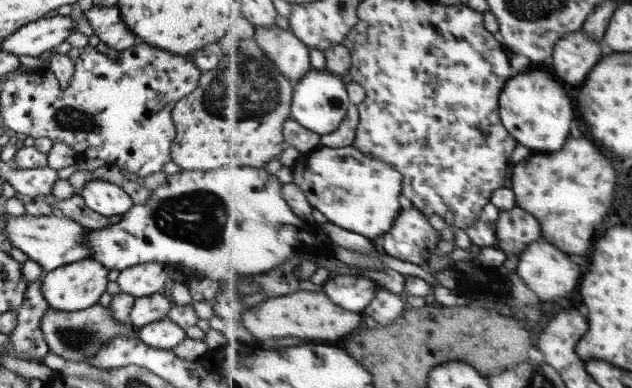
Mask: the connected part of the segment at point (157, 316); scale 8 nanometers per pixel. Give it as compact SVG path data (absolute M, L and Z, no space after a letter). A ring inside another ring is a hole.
M161 291L137 297L134 299L127 320L132 323L134 329L145 326L147 323L165 318L171 305L169 297Z

